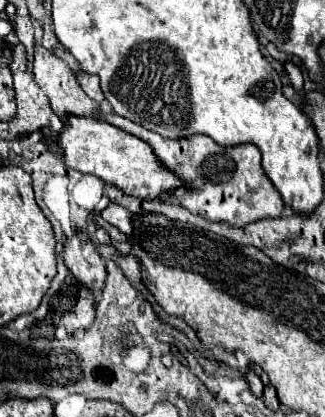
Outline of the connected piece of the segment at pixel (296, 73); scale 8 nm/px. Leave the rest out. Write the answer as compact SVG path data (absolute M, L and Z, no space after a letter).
M287 62L287 64L285 64L285 70L287 70L289 80L291 80L293 88L297 90L297 94L303 96L303 94L301 94L301 88L303 88L303 74L301 74L301 68L295 66L295 64L291 64L291 62Z

